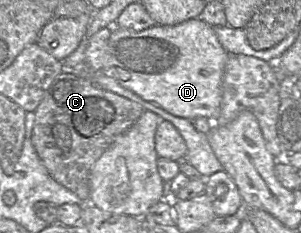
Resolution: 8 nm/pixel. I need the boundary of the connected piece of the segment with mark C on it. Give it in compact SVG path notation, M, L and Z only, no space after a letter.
M60 73L34 110L31 142L49 175L80 199L90 201L93 165L144 111L135 101L102 89L90 80Z

